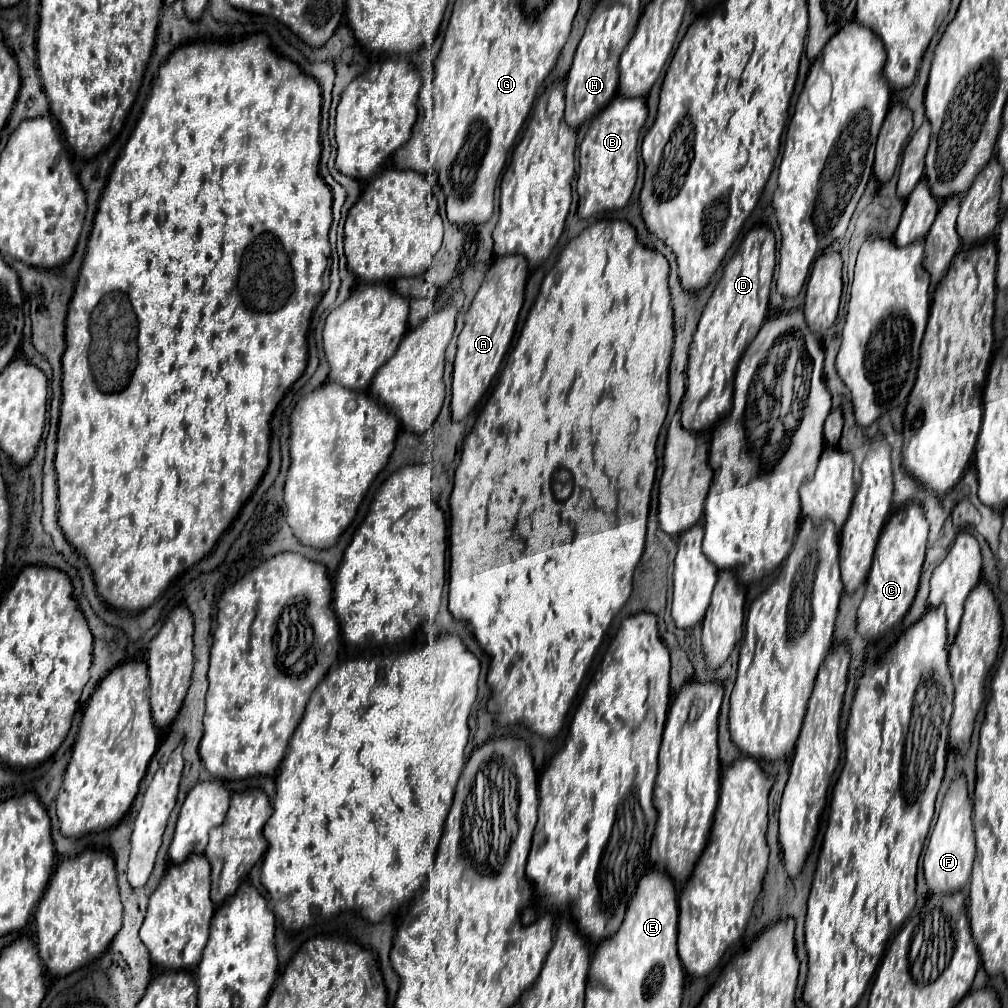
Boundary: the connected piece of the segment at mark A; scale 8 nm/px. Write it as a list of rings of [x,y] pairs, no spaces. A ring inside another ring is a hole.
[[[523,256],[497,258],[465,314],[465,326],[457,338],[457,356],[453,370],[451,416],[455,422],[463,420],[475,408],[475,404],[487,392],[495,374],[501,368],[525,298],[527,272],[523,270],[527,270],[527,262]]]

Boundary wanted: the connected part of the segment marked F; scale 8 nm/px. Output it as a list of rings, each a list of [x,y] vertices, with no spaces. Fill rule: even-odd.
[[[963,776],[955,778],[945,800],[941,806],[939,820],[931,832],[925,856],[923,856],[923,870],[927,886],[933,894],[951,894],[965,888],[965,884],[971,878],[971,868],[975,860],[975,832],[973,832],[973,820],[971,820],[973,804],[969,800],[967,782]]]

